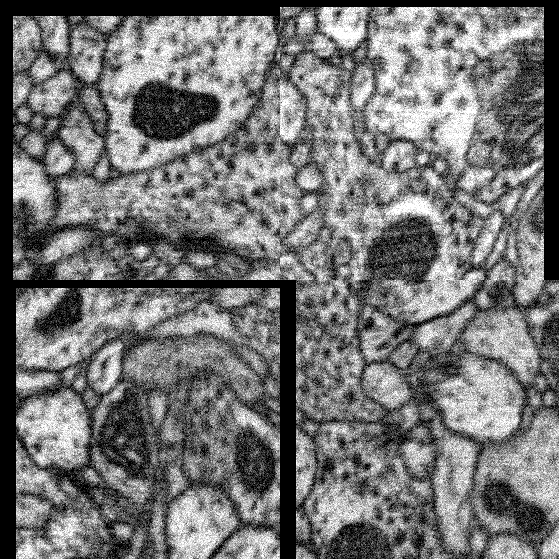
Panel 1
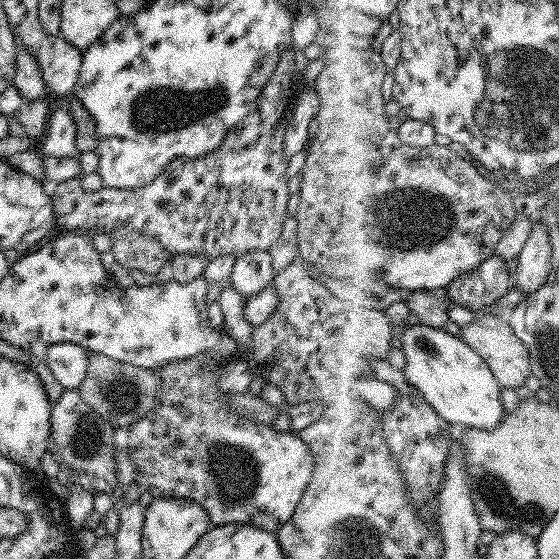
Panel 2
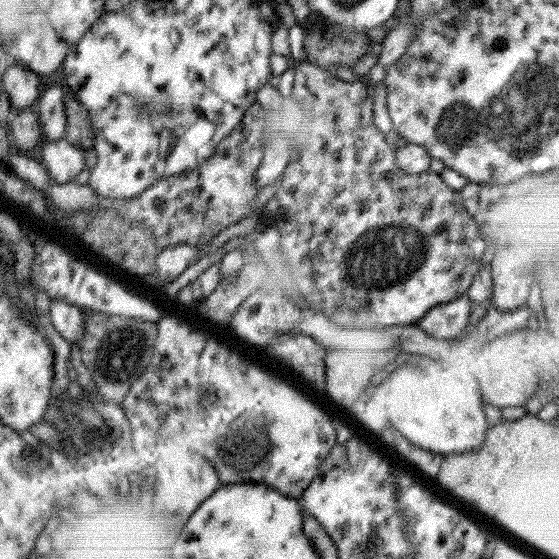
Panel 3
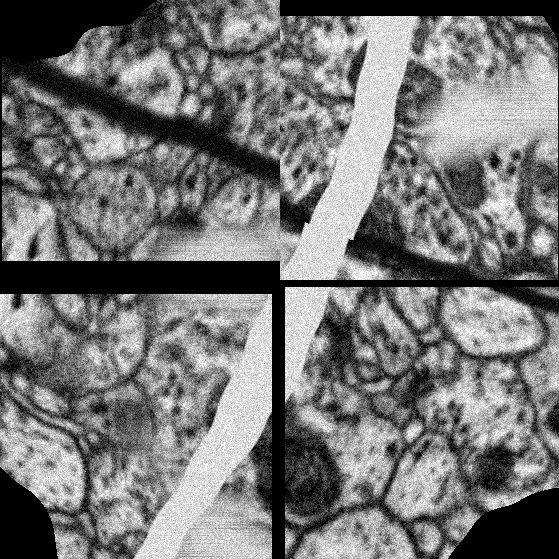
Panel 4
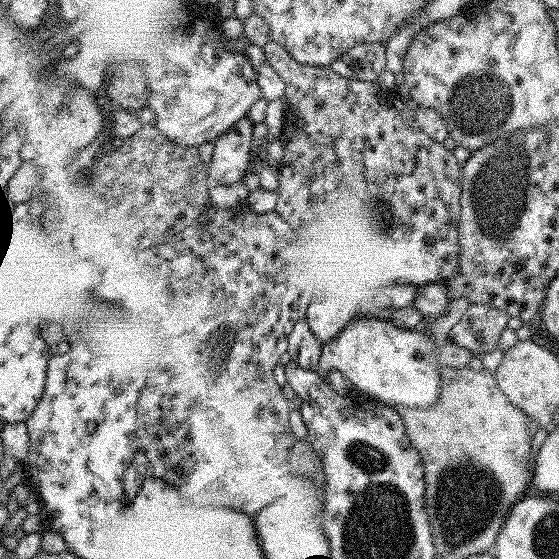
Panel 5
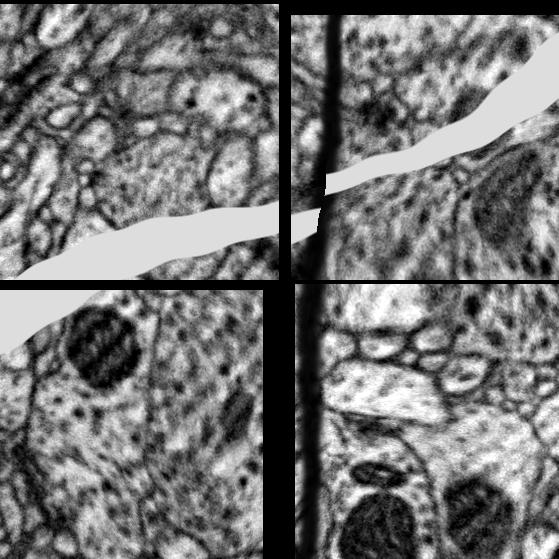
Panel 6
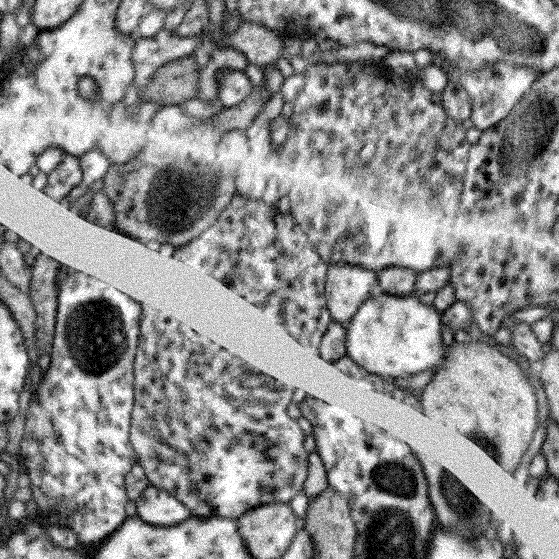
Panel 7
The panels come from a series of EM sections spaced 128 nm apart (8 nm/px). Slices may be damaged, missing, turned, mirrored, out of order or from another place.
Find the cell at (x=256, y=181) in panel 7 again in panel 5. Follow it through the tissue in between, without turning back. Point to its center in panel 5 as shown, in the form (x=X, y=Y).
(x=232, y=155)

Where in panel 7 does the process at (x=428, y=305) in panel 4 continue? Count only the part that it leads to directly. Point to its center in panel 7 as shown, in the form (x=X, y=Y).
(x=349, y=287)

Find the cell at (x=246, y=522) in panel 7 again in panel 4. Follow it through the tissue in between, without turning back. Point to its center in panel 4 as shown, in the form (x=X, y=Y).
(x=425, y=480)

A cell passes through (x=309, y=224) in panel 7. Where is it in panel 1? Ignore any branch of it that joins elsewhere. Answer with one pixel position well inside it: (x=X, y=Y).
(x=399, y=255)

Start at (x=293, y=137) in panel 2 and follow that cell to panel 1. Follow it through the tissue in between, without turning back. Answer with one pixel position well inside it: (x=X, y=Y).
(x=291, y=117)

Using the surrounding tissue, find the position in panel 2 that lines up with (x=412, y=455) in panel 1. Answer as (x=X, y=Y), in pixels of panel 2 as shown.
(x=413, y=435)

